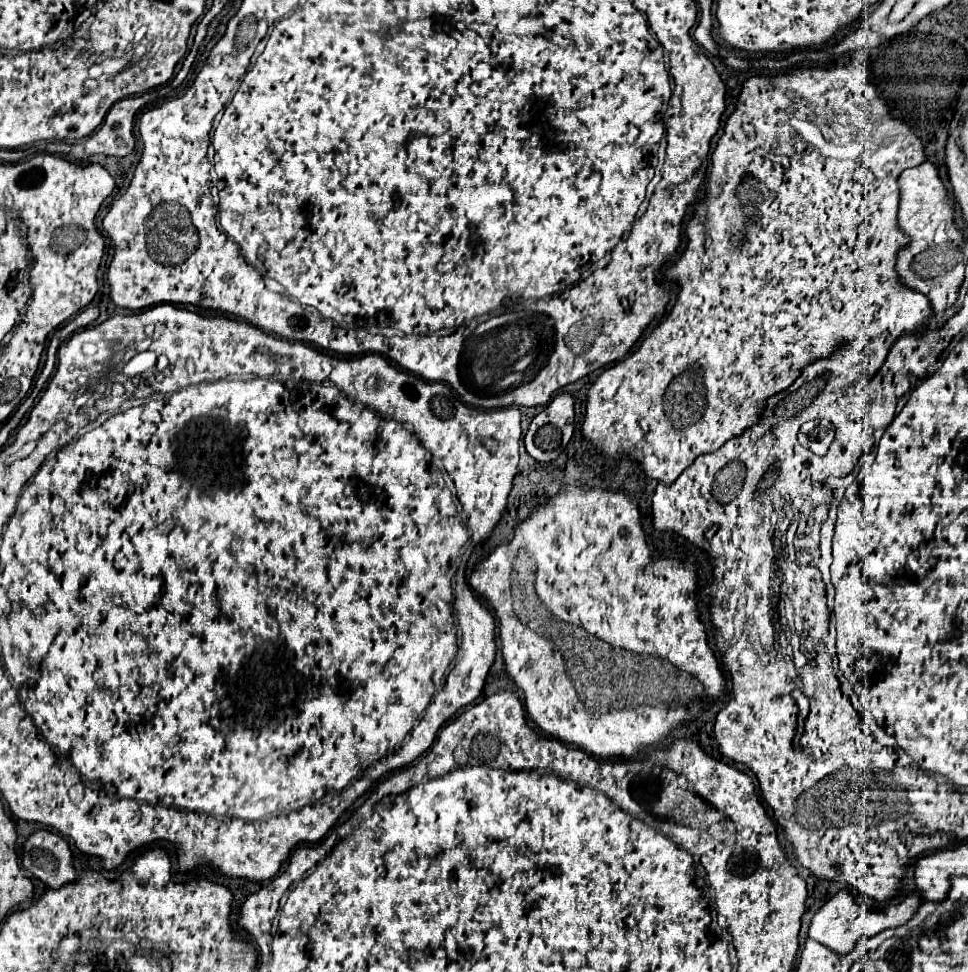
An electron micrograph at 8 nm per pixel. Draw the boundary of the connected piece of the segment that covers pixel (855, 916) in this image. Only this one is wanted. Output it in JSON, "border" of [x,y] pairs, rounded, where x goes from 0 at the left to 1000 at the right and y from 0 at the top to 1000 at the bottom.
{"border":[[[867,917],[865,921],[861,921],[840,943],[838,956],[836,956],[836,966],[856,974],[858,978],[863,978],[865,983],[875,983],[883,976],[883,970],[892,964],[902,964],[914,956],[923,956],[923,954],[931,954],[935,952],[949,935],[949,931],[954,929],[951,923],[935,923],[931,929],[927,931],[916,931],[910,937],[894,937],[879,919],[875,917]]]}

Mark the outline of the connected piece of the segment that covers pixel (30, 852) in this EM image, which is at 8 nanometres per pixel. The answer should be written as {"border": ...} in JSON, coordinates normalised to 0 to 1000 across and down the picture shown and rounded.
{"border":[[[36,855],[28,863],[22,888],[32,900],[42,904],[53,915],[77,908],[80,904],[75,892],[75,878],[69,865],[53,855]]]}

